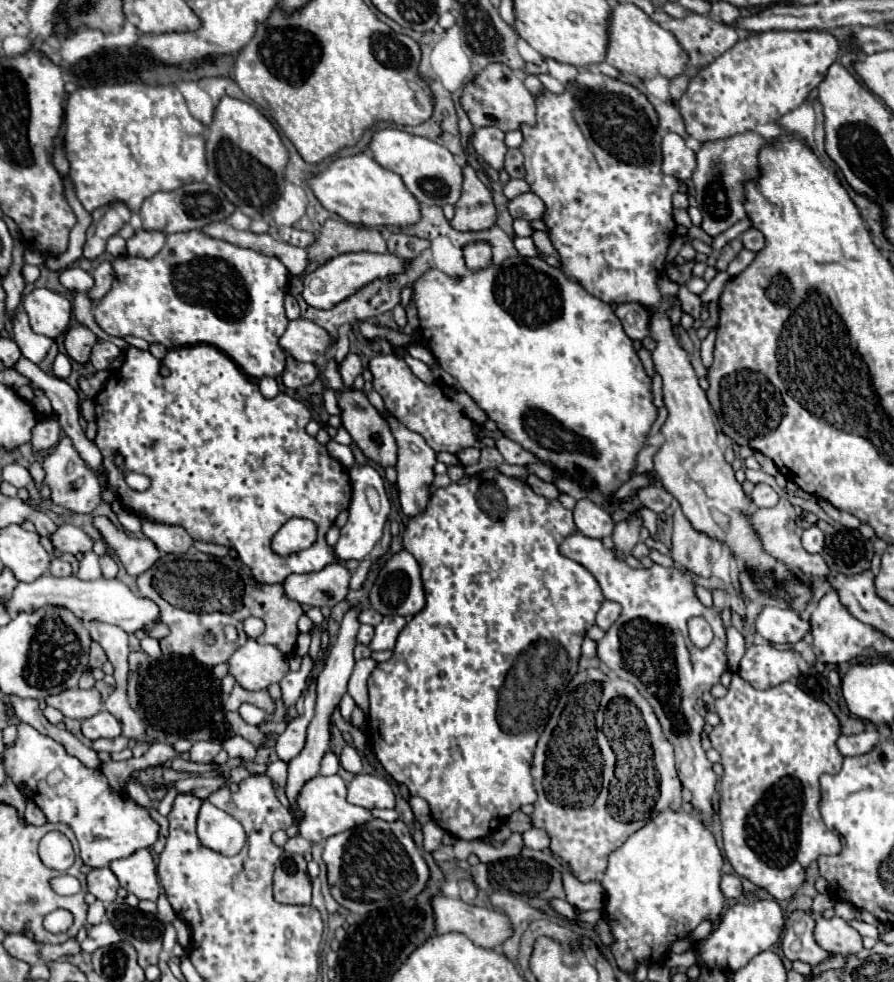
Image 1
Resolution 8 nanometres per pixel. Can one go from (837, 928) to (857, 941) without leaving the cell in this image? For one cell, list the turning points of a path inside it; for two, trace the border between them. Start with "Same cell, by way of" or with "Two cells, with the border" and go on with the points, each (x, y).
Same cell, by way of (848, 933)

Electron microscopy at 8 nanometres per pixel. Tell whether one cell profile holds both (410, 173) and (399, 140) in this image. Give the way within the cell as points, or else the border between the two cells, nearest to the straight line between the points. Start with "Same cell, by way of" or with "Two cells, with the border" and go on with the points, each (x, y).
Same cell, by way of (411, 164)

